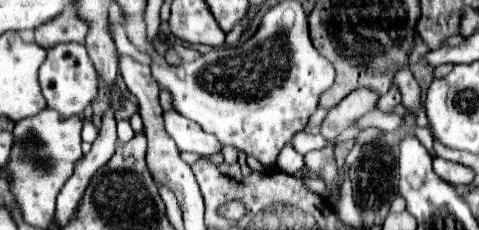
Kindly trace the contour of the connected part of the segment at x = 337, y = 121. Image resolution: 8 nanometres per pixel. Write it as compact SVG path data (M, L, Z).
M357 88L349 92L337 106L333 106L323 124L321 124L321 134L329 140L337 138L351 122L361 118L365 112L373 110L379 100L379 94L369 88Z

